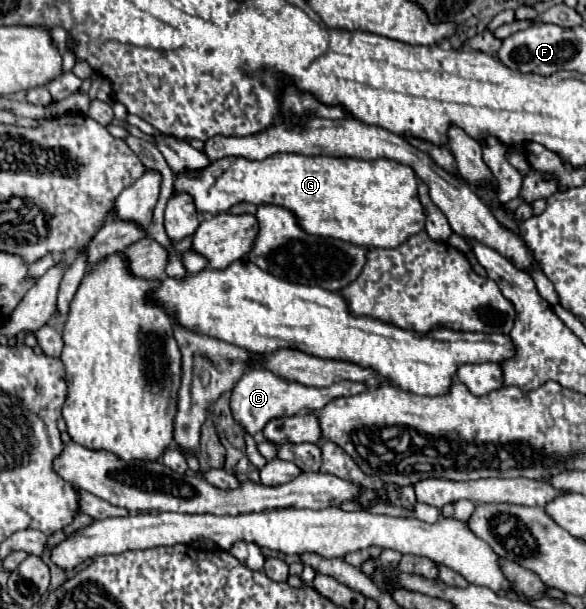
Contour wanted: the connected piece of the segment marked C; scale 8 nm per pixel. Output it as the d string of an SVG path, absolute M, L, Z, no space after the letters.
M251 368L243 374L243 378L235 384L233 394L231 394L231 410L233 418L237 424L241 424L251 436L259 434L263 426L273 420L273 418L283 418L283 416L295 416L303 410L321 410L325 404L329 404L335 398L343 396L355 396L365 392L367 386L359 382L335 382L333 386L327 388L313 388L313 386L303 386L299 382L285 380L281 376L275 376L267 368Z

